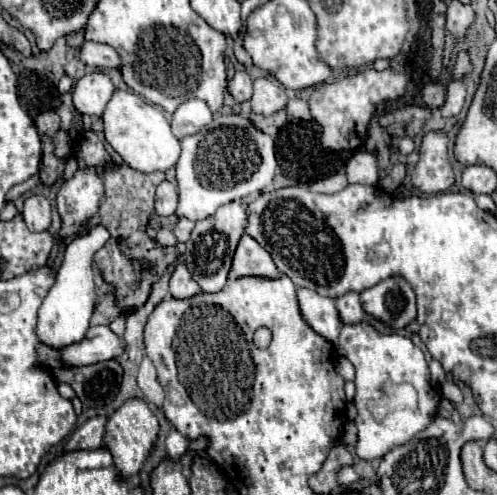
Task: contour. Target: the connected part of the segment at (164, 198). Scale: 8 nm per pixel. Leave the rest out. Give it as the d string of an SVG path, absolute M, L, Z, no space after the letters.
M164 180L156 188L156 214L158 216L174 216L176 214L176 206L178 206L176 186L170 184L168 180Z

